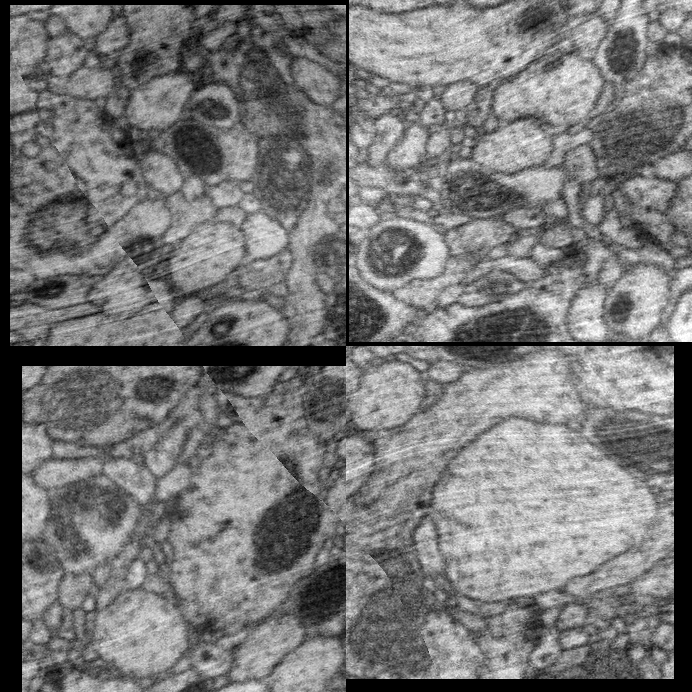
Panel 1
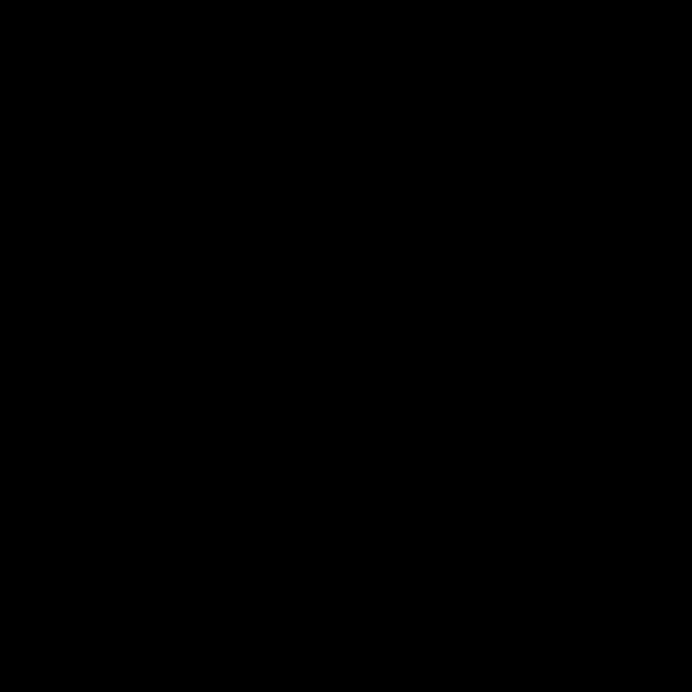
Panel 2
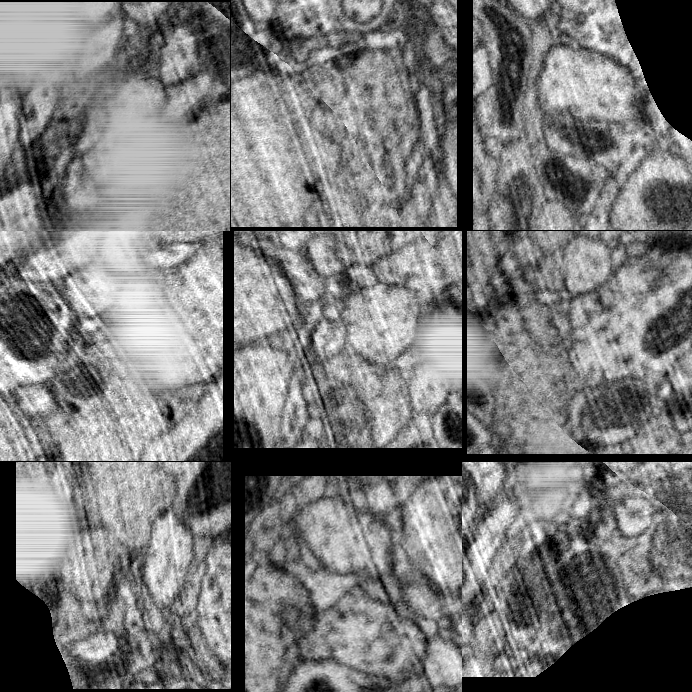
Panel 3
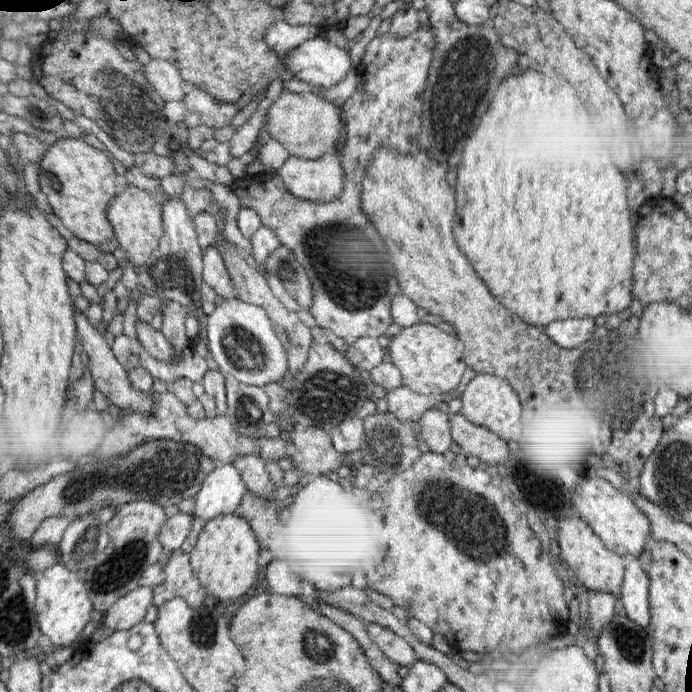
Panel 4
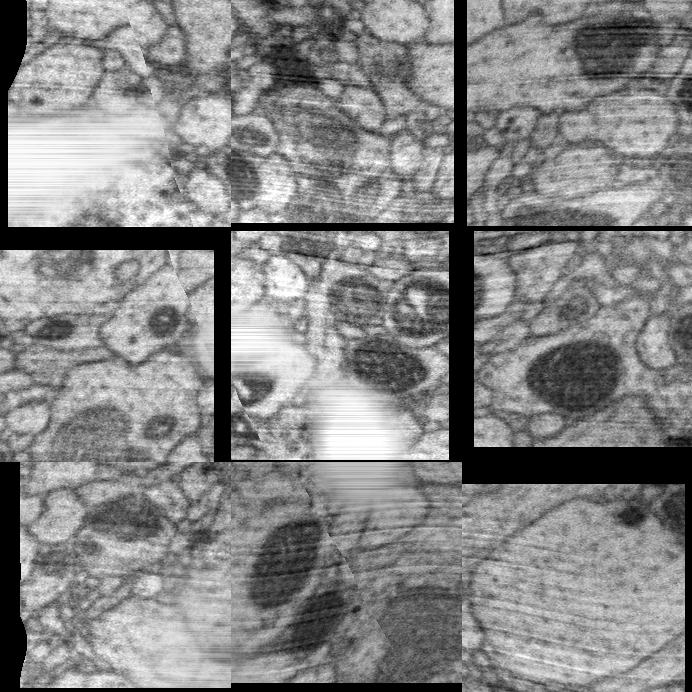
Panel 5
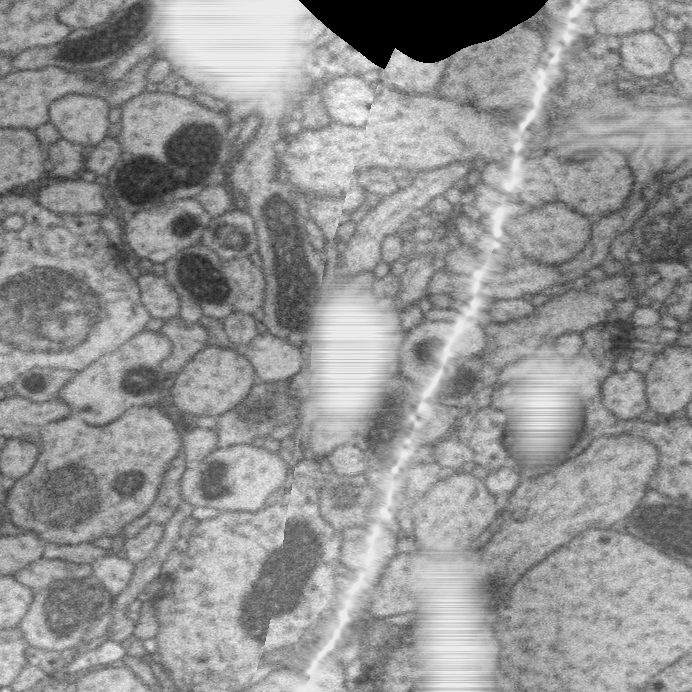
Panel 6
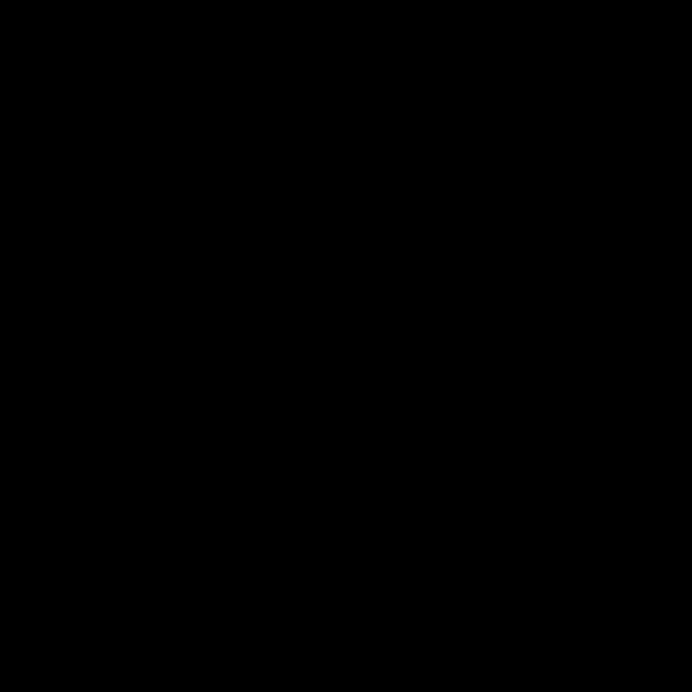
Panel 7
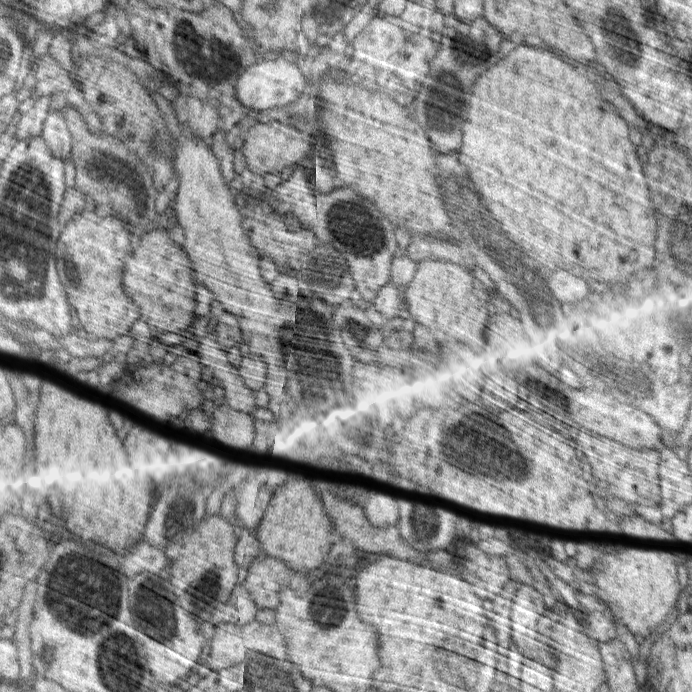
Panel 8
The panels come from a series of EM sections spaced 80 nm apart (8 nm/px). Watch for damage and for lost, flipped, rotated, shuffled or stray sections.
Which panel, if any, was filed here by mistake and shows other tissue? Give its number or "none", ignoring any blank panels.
3

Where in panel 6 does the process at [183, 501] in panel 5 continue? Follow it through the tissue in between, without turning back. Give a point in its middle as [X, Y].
[116, 573]

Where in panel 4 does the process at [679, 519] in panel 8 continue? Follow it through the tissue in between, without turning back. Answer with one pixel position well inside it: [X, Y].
[635, 595]

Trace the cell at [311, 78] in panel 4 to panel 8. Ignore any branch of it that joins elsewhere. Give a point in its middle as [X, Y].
[267, 83]

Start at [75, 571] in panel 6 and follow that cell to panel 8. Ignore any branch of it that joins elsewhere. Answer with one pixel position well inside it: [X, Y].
[537, 682]

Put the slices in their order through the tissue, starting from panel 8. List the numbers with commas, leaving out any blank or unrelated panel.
8, 6, 4, 1, 5

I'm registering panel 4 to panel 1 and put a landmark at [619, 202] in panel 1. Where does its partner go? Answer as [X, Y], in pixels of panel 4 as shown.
[205, 137]

